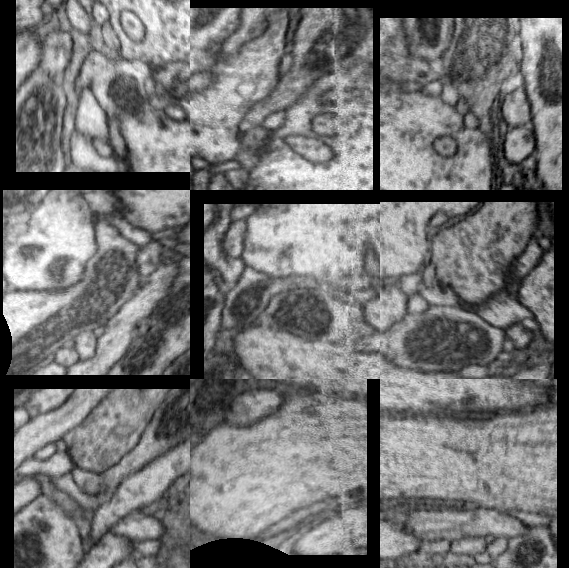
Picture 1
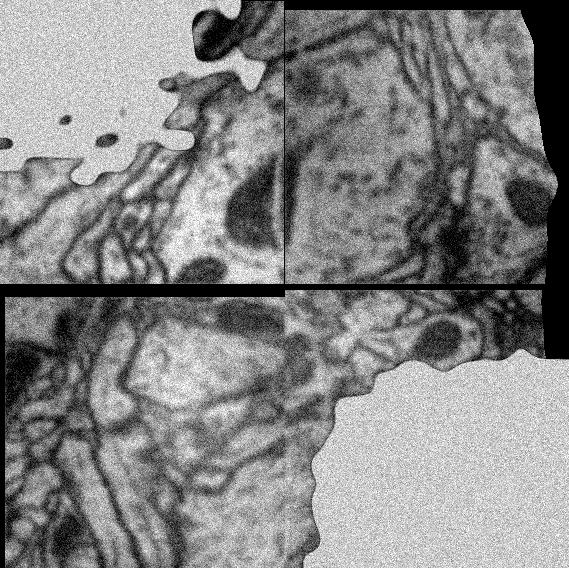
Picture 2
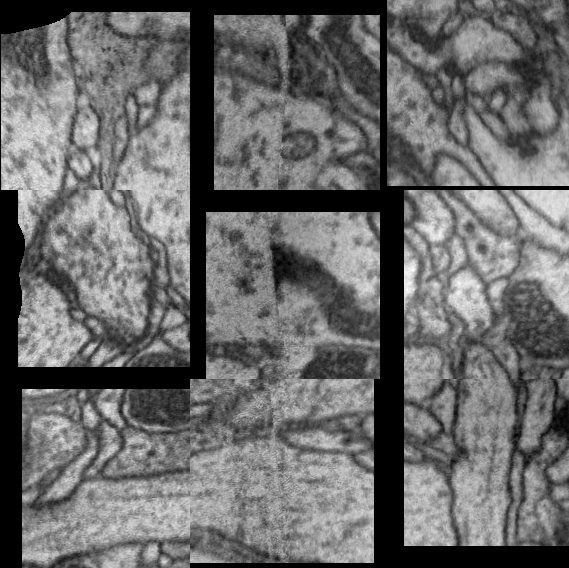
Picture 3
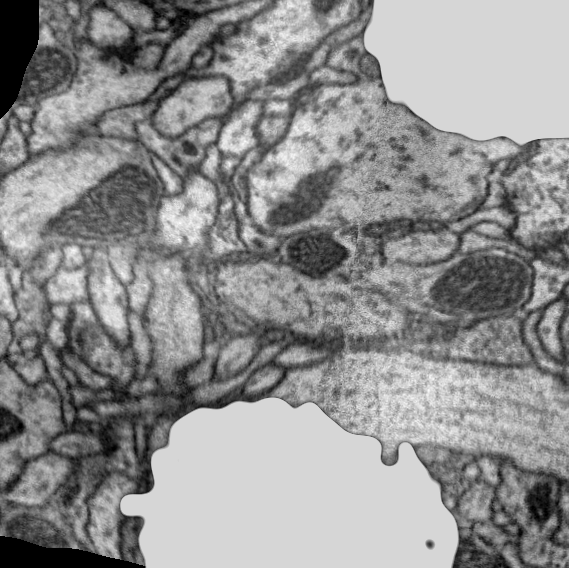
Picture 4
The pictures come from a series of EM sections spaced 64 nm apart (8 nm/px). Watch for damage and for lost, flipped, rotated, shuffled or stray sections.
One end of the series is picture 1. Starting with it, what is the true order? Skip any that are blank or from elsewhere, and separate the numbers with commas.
1, 4, 3, 2

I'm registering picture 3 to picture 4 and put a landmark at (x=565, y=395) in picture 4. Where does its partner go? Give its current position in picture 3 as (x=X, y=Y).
(x=63, y=498)

